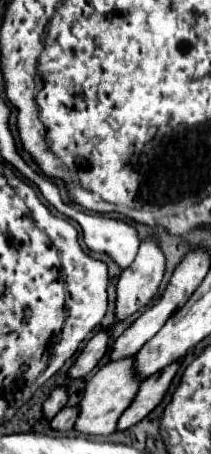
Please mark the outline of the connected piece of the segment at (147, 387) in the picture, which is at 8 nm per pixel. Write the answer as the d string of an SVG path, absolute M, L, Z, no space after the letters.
M175 361L173 365L153 373L151 377L147 377L143 383L141 383L141 389L139 389L139 395L133 399L133 403L123 411L123 415L119 417L119 425L117 429L123 431L123 429L129 429L131 425L139 423L145 415L149 415L163 399L163 395L167 393L177 369L179 369L181 361Z

